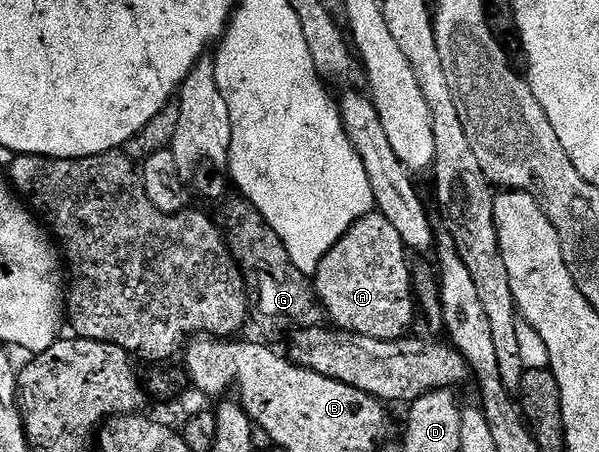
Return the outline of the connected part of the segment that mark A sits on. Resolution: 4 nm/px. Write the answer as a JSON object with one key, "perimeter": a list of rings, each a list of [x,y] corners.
{"perimeter":[[[377,212],[365,214],[340,241],[331,248],[320,260],[318,270],[312,276],[314,290],[318,294],[318,300],[327,319],[331,318],[333,325],[339,330],[351,330],[354,334],[372,336],[380,340],[396,342],[399,338],[405,338],[411,333],[410,325],[414,322],[414,310],[416,314],[416,295],[412,281],[412,262],[406,259],[408,248],[392,228],[392,223]]]}

